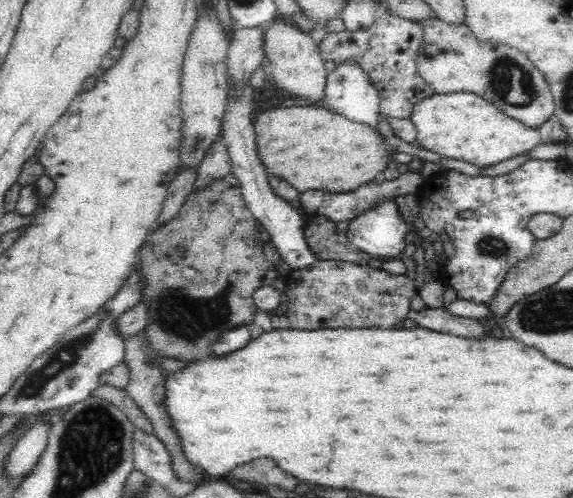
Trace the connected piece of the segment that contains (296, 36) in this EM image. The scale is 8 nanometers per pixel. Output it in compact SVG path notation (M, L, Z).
M278 17L263 30L263 56L267 58L273 67L271 79L276 82L277 87L283 91L292 92L293 98L306 104L320 104L324 99L324 91L327 83L328 72L326 71L325 61L321 56L318 45L312 41L308 33L301 31L292 19Z

